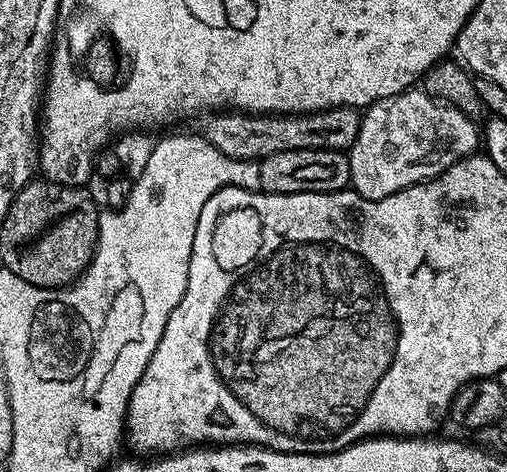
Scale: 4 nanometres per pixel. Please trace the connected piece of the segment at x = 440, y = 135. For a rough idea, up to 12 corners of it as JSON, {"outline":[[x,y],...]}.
{"outline":[[409,89],[371,103],[351,190],[390,197],[477,154],[464,111]]}

